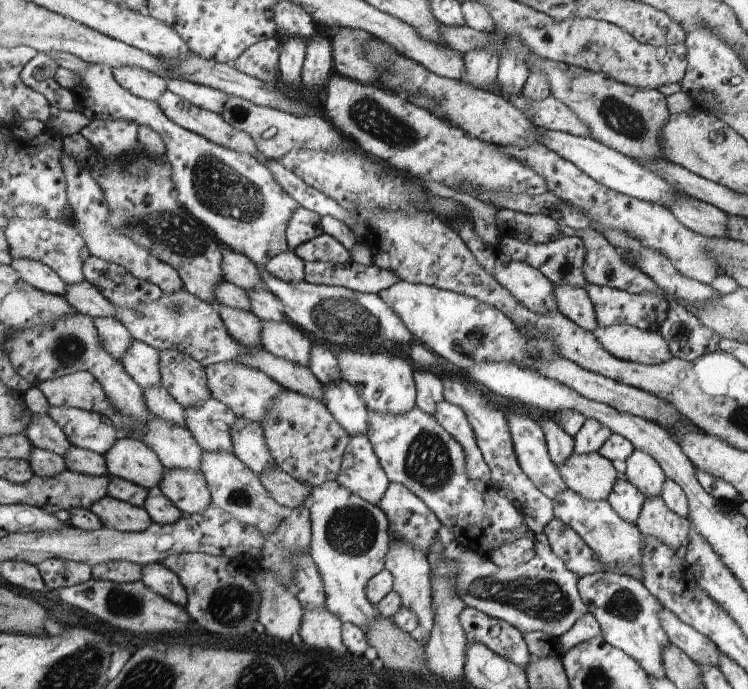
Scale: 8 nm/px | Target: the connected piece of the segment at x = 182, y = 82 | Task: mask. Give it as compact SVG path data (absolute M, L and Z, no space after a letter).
M186 78L169 79L168 88L197 107L221 114L224 111L227 99L230 97L228 93L221 89L202 85L201 83L194 83Z

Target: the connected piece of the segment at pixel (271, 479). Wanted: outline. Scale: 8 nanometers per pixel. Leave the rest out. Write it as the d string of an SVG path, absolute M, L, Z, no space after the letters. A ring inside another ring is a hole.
M277 466L261 476L262 483L269 494L284 507L290 510L309 505L310 489L299 482L292 474Z

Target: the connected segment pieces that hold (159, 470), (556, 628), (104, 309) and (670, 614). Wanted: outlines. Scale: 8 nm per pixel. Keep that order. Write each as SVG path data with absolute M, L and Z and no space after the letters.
M121 434L104 454L112 477L140 484L151 490L161 482L165 466L152 447L141 439Z
M545 532L536 535L536 557L516 568L497 566L490 556L464 547L455 538L444 557L451 559L458 568L458 593L466 606L511 623L524 635L540 632L557 639L571 631L580 618L589 613L578 587L581 577L571 572L566 562L551 551L547 538Z
M87 279L66 286L63 298L73 310L85 313L93 318L98 316L115 317L118 319L116 308L103 293Z
M667 607L660 610L659 616L671 643L687 652L696 663L718 666L721 650L707 635L683 622L675 612Z

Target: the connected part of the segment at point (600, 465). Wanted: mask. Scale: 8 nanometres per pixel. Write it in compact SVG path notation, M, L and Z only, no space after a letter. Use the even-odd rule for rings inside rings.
M574 451L559 468L569 488L592 501L600 501L610 497L621 476L611 461L599 451L589 454Z

